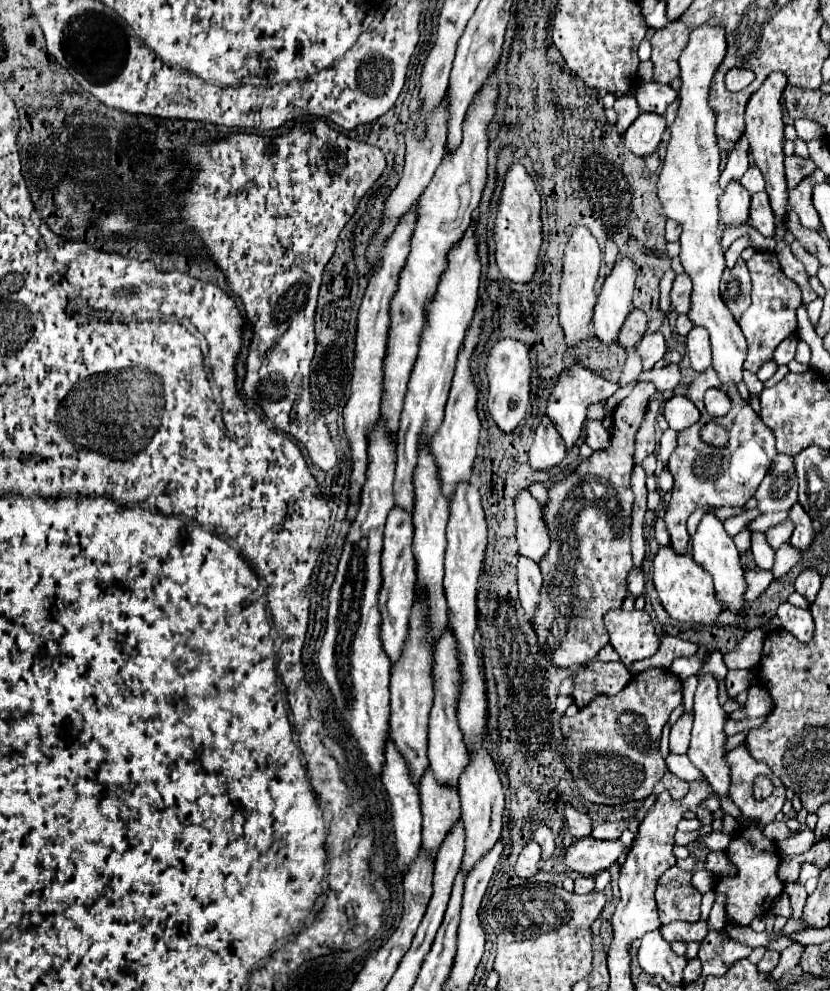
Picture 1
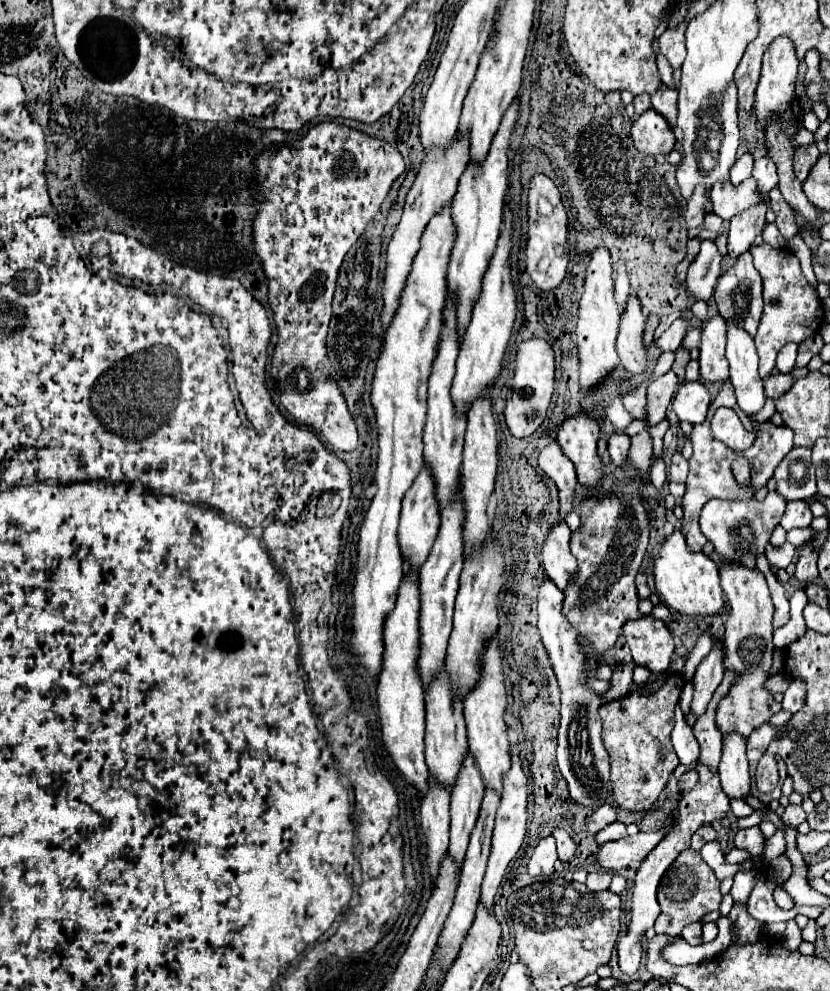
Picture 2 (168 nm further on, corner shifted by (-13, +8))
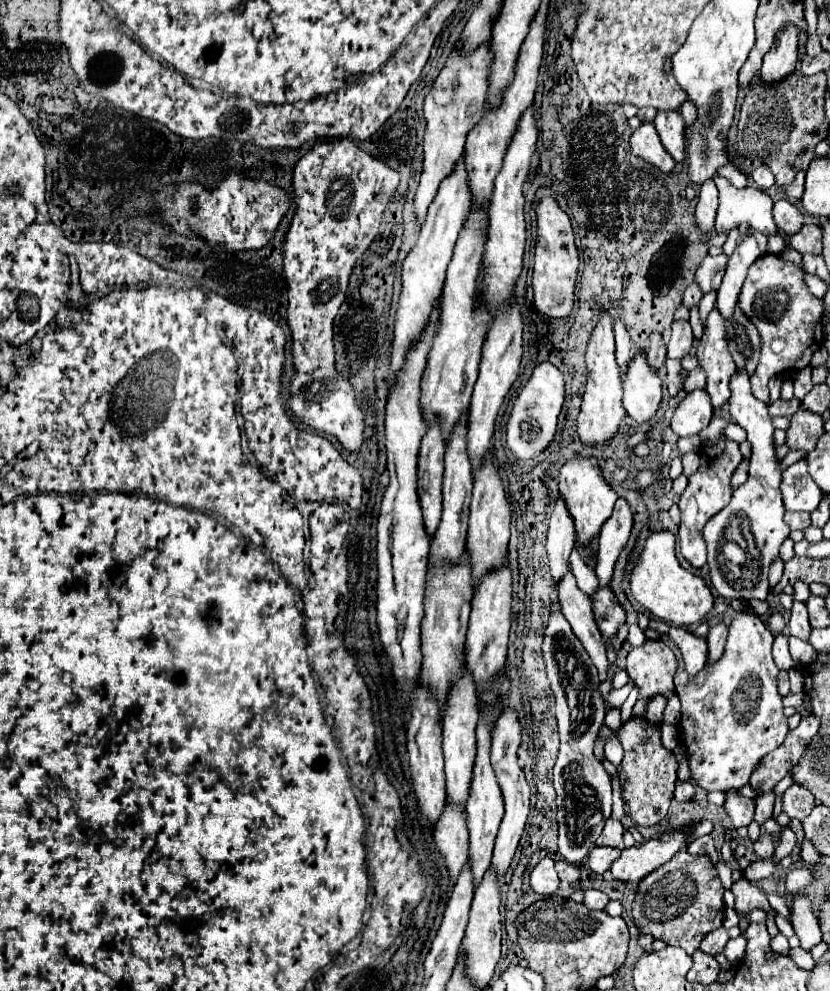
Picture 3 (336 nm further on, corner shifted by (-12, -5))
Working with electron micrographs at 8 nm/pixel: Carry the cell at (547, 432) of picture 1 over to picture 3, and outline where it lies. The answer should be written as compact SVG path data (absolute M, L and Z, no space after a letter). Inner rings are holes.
M558 499L550 527L548 527L548 539L546 539L546 553L550 561L550 573L554 587L562 581L562 577L570 571L570 553L576 545L574 539L574 521L570 519L570 513L566 511L566 505Z

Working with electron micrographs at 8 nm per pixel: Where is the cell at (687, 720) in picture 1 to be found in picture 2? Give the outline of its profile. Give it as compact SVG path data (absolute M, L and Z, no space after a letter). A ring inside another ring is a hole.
M717 642L717 648L713 652L709 652L701 664L697 666L693 684L695 684L695 696L691 702L691 714L695 718L701 718L707 710L707 704L713 698L713 692L717 690L717 686L723 680L723 660L721 660L721 644Z

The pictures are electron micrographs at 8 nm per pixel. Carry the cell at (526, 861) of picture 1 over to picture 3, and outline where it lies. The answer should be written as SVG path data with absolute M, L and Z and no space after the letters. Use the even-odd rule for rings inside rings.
M544 857L530 873L530 885L532 885L534 893L538 893L538 895L544 895L544 897L554 895L558 891L558 883L560 883L558 873L556 873L554 861L550 857Z

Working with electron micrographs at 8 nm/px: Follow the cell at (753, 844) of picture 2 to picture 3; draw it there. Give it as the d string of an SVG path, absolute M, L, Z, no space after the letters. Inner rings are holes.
M768 833L768 835L762 835L762 837L754 843L754 851L756 851L756 855L758 855L760 859L768 859L778 845L780 845L780 837L774 837L774 835Z

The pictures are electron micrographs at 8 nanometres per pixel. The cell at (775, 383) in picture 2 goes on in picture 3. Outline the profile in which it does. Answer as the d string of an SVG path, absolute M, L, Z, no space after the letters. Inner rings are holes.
M778 399L776 403L772 403L768 407L768 411L770 411L770 417L776 417L776 415L788 415L790 417L790 415L794 415L798 411L798 407L800 407L798 399L790 399L790 401Z

